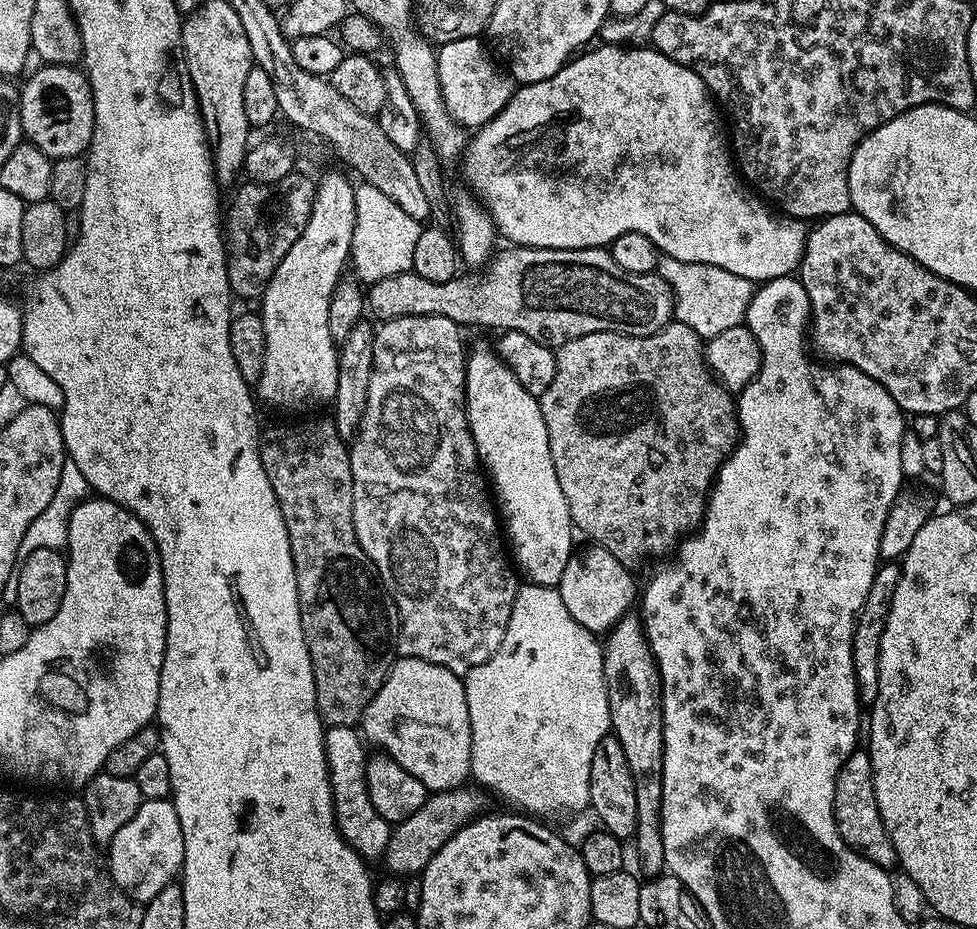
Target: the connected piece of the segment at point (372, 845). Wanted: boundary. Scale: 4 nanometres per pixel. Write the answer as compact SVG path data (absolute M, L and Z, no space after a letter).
M346 724L331 725L324 733L324 754L328 763L328 781L331 784L336 829L357 855L371 862L375 856L383 857L387 853L390 825L382 818L382 814L378 814L378 810L374 810L374 802L370 802L363 743L365 744L365 741L361 733Z

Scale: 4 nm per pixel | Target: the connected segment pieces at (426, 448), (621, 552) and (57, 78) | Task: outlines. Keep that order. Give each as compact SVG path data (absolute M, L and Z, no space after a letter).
M403 316L397 320L385 320L376 328L370 394L366 398L366 410L360 419L360 426L350 444L350 466L354 530L358 534L362 550L366 550L366 554L374 562L380 580L400 611L399 655L422 658L426 662L446 666L453 674L463 678L474 666L485 664L496 653L498 646L502 646L502 638L506 634L510 610L516 597L518 572L506 551L506 544L502 539L502 524L490 495L490 484L482 471L480 455L476 452L476 443L468 425L466 351L464 352L464 340L460 337L460 332L461 325L445 316Z
M668 322L661 332L649 336L631 336L625 332L582 334L582 338L574 338L559 345L555 354L554 382L546 386L546 390L538 399L542 418L546 422L546 434L550 438L550 458L554 458L554 474L558 474L558 486L562 486L562 494L566 494L566 506L570 506L573 525L579 531L581 528L589 536L589 541L605 548L627 566L634 565L635 560L660 556L663 552L670 551L680 539L679 544L688 536L687 532L695 533L705 519L710 493L718 475L718 465L722 460L716 452L731 453L738 444L738 408L734 403L733 393L710 371L705 341L690 326Z
M70 64L40 66L20 88L20 130L27 143L55 159L87 153L94 130L94 102L87 75Z

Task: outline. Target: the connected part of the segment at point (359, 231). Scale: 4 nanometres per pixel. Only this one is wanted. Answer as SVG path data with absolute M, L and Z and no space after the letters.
M371 182L357 183L354 188L354 238L352 239L352 264L355 264L355 275L364 282L375 282L390 278L394 274L412 271L414 246L418 243L421 221L410 218L398 202L394 202L381 193Z

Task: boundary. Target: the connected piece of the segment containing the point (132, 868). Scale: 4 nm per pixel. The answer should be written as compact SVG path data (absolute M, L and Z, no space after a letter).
M171 799L144 800L138 806L134 818L114 834L111 844L107 845L107 871L110 879L121 892L137 904L149 904L166 885L173 883L172 876L184 866L184 843L182 842L182 826L178 818L178 810Z

